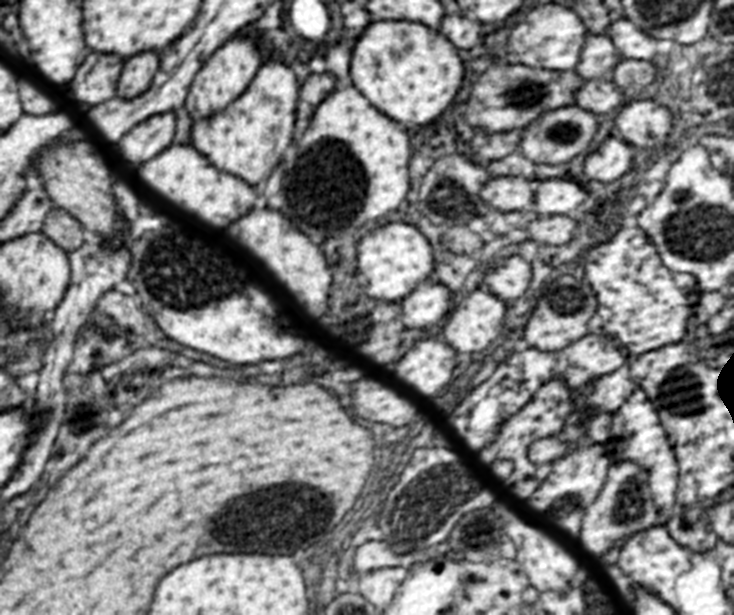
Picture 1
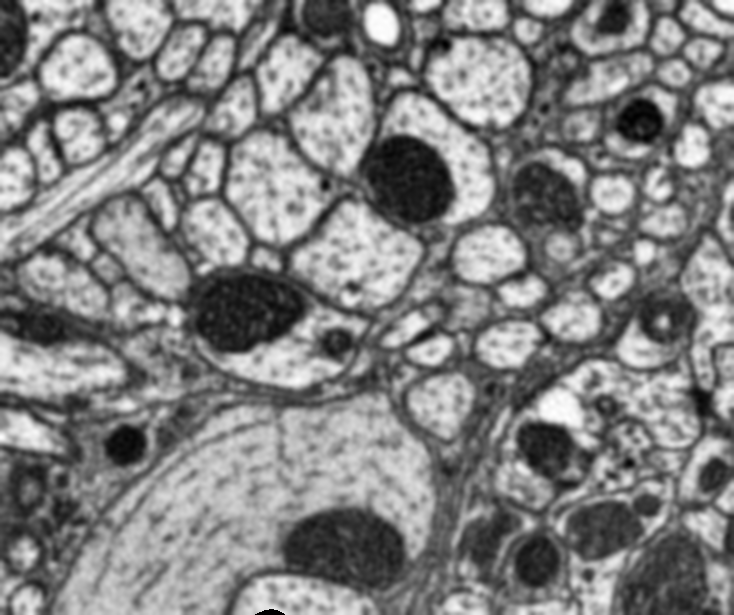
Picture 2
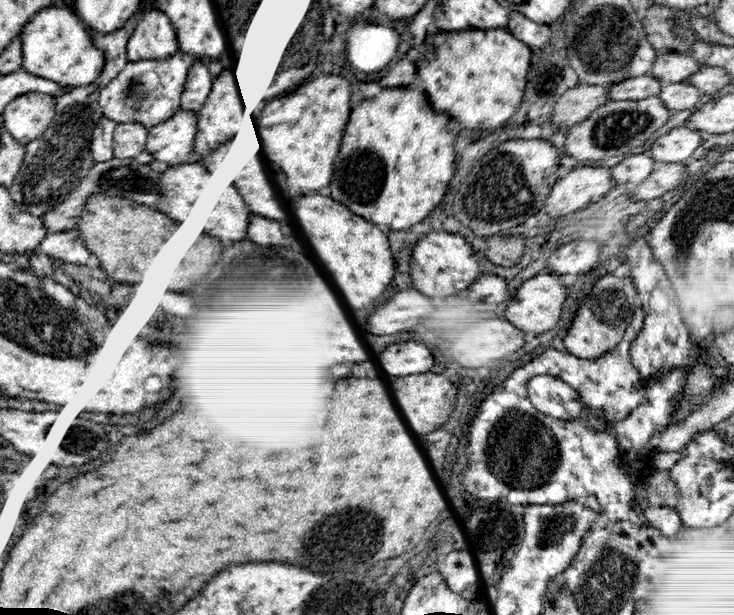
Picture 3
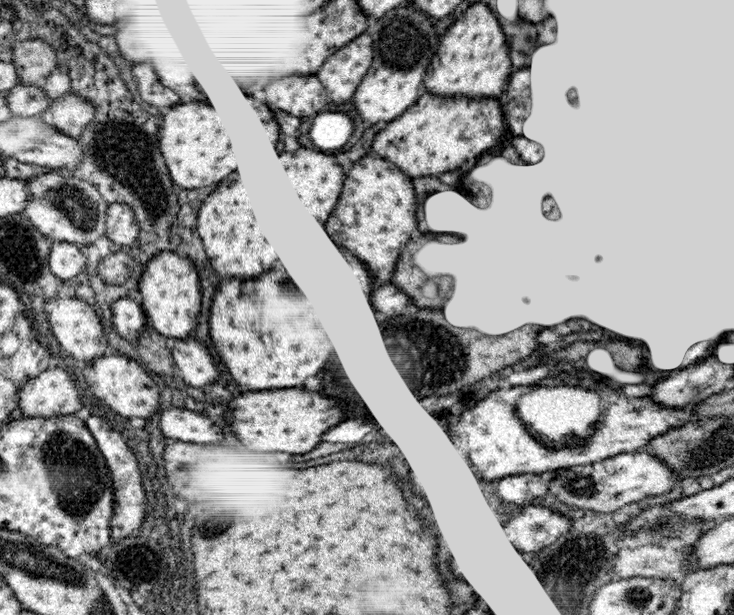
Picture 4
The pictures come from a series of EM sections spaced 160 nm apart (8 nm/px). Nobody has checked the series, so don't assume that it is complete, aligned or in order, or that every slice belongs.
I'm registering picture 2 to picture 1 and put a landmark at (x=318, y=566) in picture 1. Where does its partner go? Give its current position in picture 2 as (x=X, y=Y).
(x=385, y=604)

